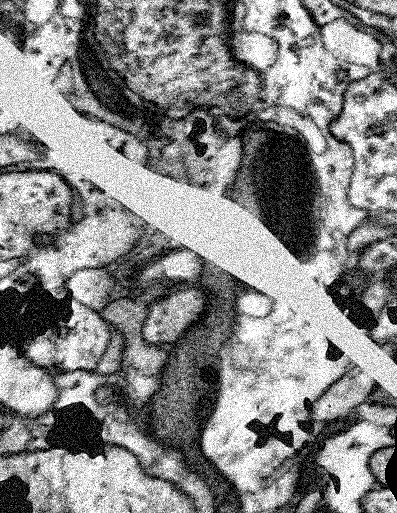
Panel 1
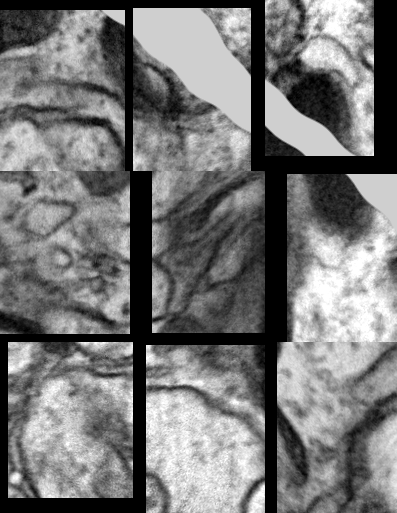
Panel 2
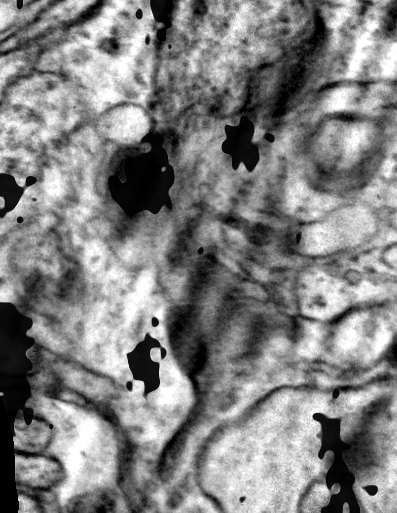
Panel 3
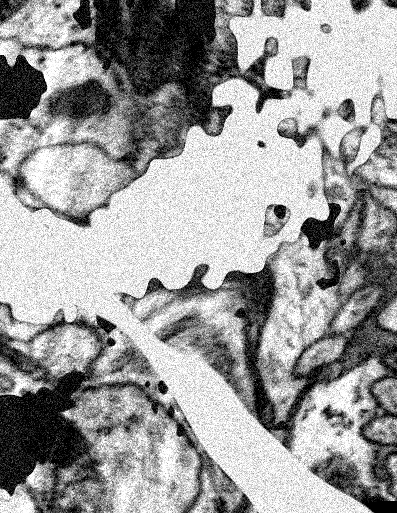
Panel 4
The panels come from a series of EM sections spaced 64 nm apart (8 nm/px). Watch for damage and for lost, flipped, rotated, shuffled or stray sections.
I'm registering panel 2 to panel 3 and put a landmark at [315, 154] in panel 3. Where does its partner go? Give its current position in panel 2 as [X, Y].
[116, 165]

